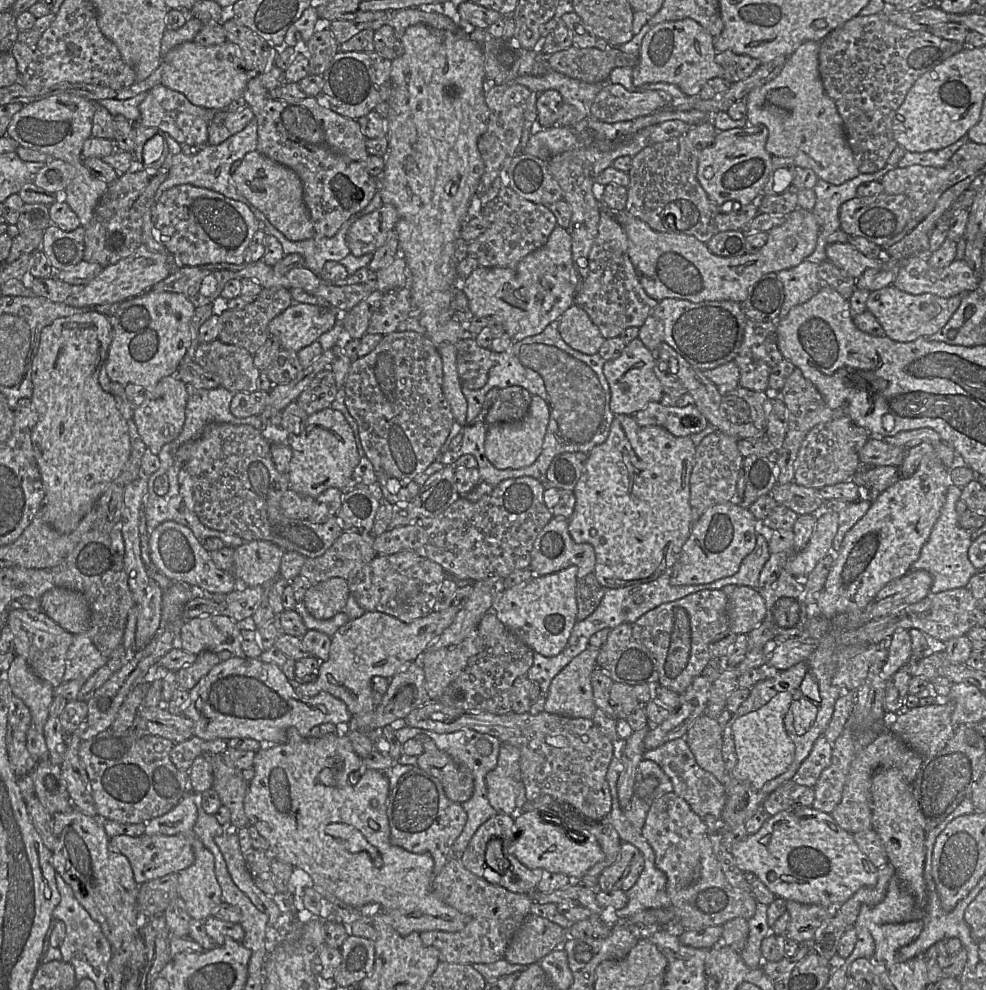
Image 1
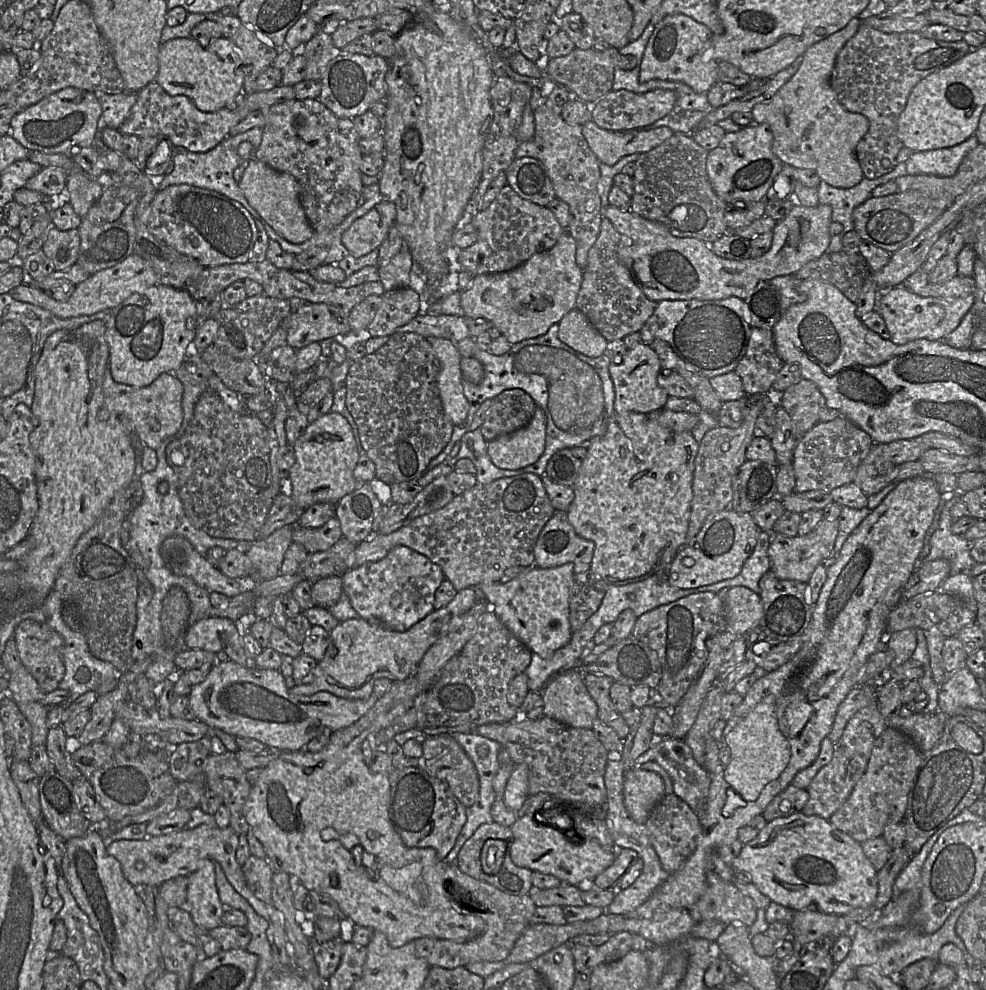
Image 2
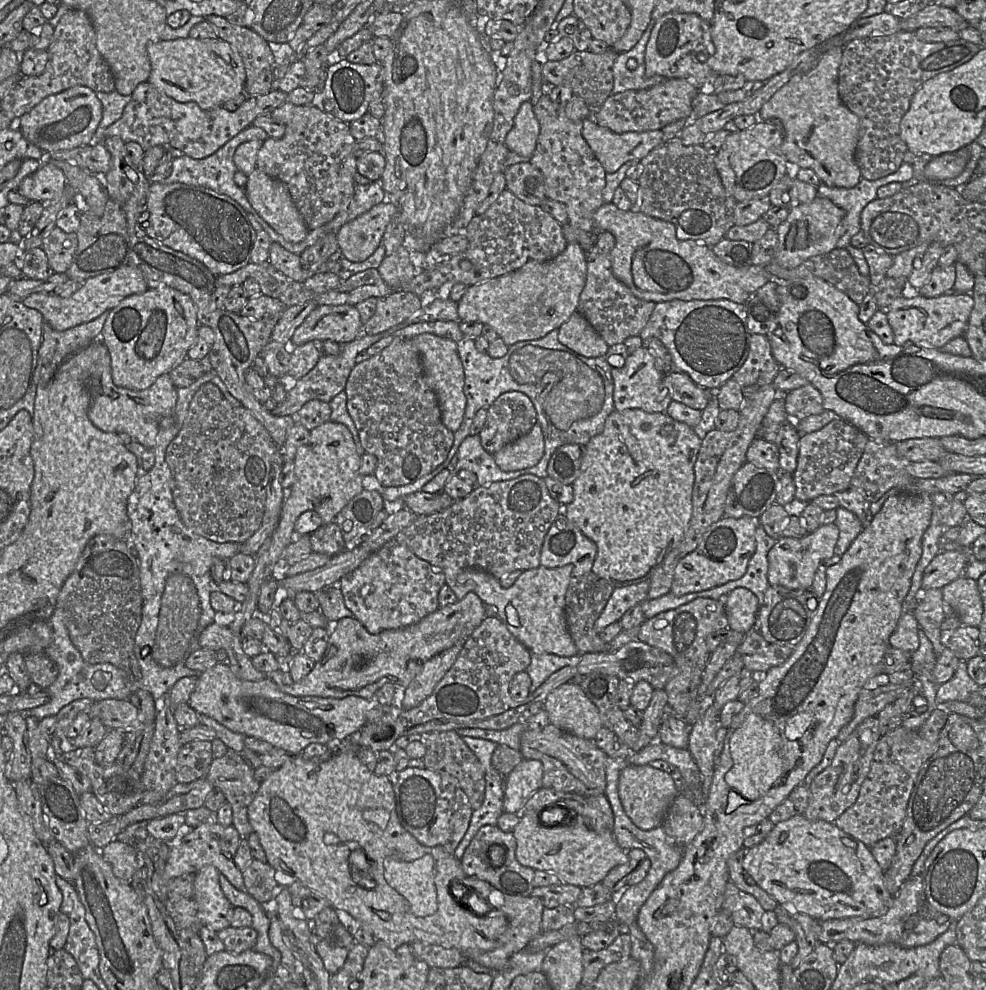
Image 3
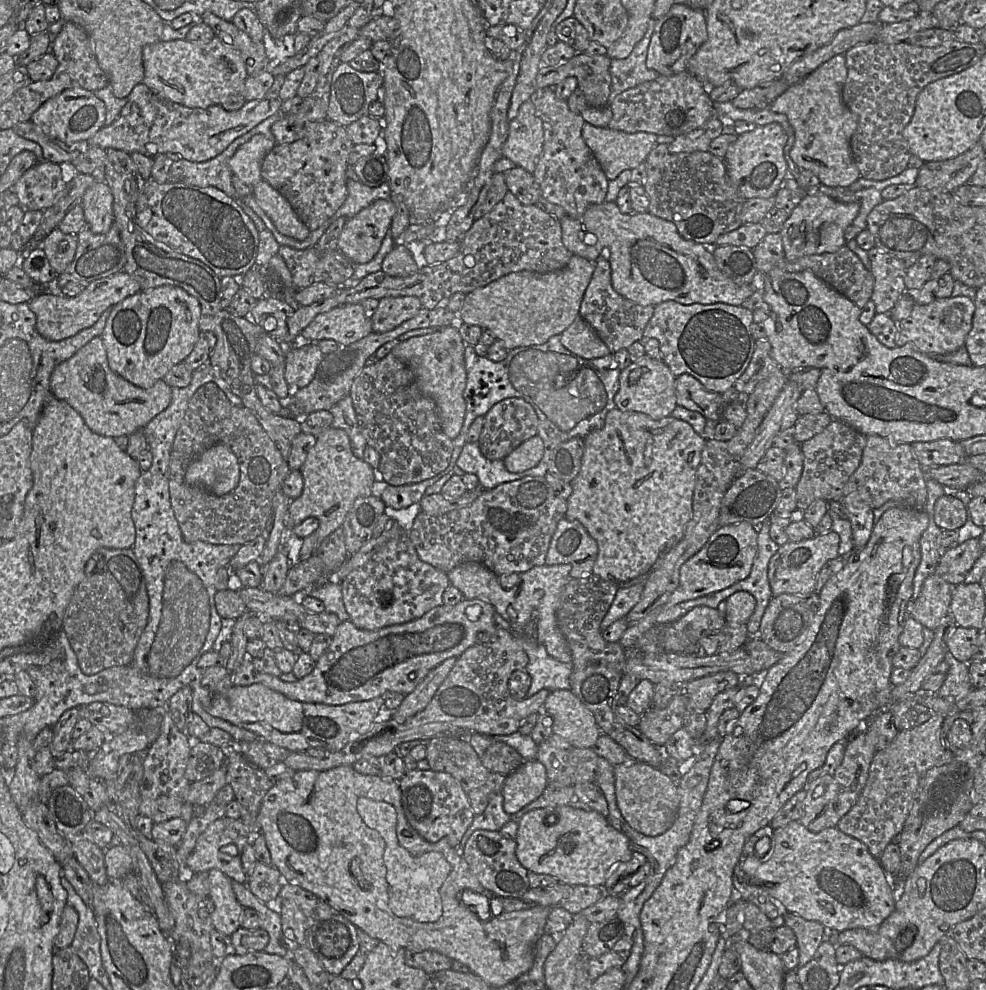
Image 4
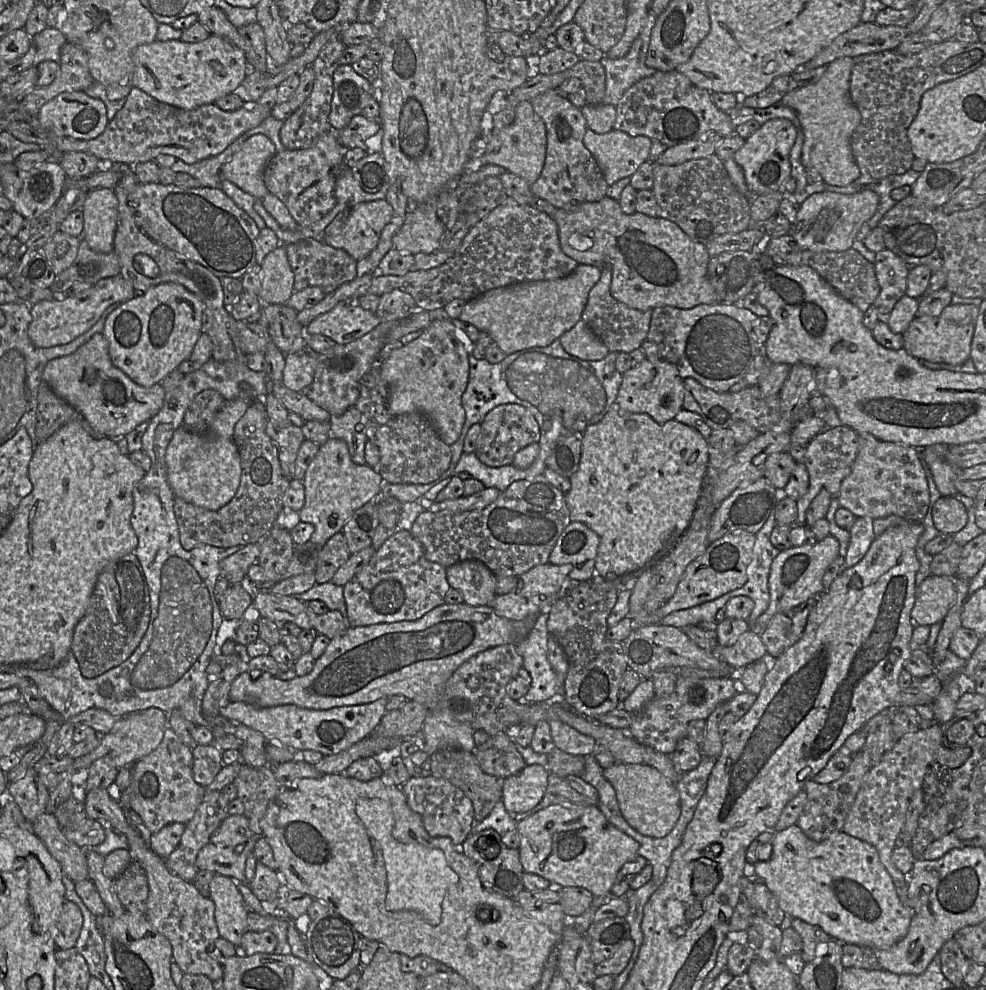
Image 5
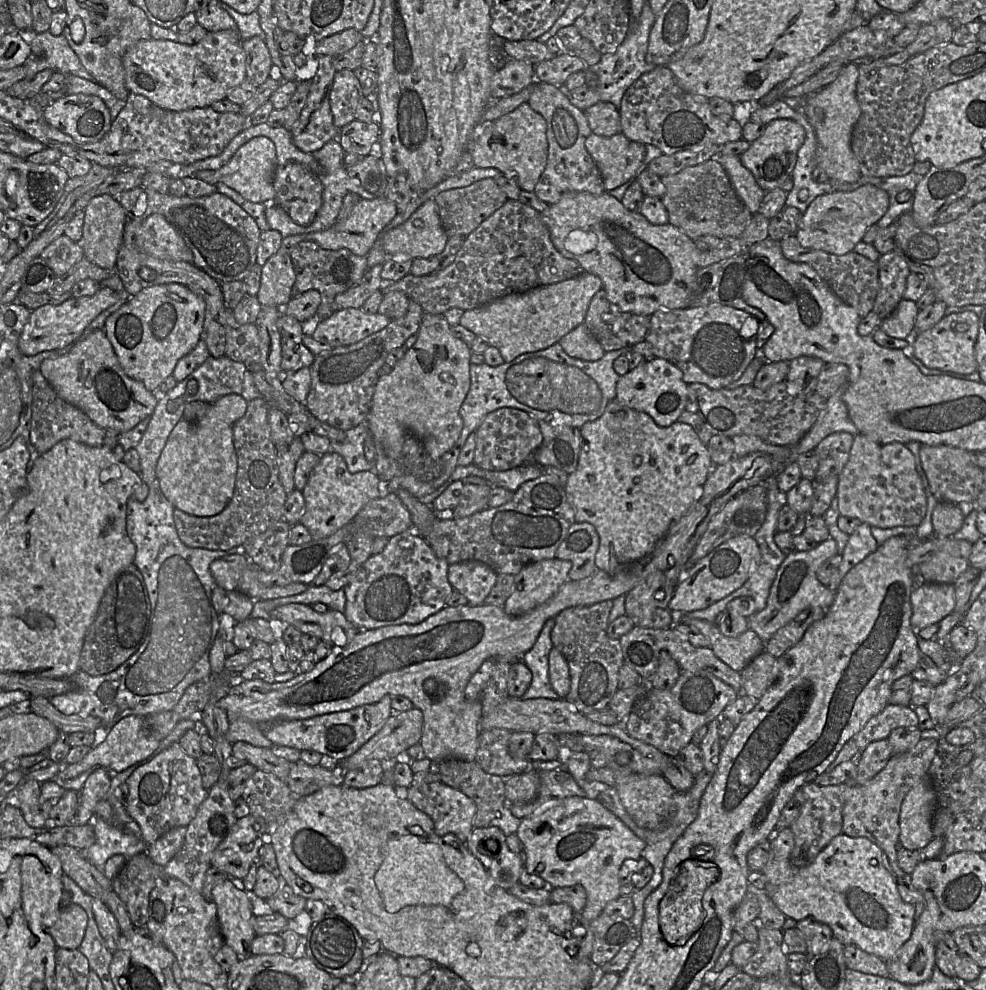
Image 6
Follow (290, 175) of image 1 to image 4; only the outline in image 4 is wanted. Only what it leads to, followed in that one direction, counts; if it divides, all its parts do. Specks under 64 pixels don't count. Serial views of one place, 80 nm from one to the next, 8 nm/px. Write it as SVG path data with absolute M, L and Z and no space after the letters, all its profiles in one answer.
M261 179L256 183L252 187L252 195L281 234L299 241L308 237L310 230L300 220L286 198L268 182Z

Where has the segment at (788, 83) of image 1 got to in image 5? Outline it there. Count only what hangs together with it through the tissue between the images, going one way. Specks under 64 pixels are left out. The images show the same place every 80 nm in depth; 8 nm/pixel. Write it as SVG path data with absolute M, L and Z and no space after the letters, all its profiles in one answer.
M851 57L838 58L826 66L818 82L787 93L781 104L791 108L804 132L801 162L806 169L815 169L831 186L847 186L861 176L851 149L851 137L862 117L850 95L850 79L854 65Z

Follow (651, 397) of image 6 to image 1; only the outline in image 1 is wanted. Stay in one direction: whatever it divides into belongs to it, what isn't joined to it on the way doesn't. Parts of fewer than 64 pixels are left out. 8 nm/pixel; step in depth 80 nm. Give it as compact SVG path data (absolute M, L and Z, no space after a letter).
M639 337L627 344L618 358L604 363L603 373L611 392L610 409L615 415L634 415L650 402L661 402L664 392L654 373L655 364L655 352L650 351Z

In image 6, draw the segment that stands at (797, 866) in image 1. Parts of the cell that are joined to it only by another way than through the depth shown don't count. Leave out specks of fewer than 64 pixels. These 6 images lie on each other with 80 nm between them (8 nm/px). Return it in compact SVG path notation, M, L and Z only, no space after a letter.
M790 827L776 830L770 844L772 859L761 873L765 876L766 892L787 918L812 918L824 923L844 946L857 946L886 962L910 938L915 907L901 898L893 877L883 865L882 850L875 843L865 837L840 833L804 867L791 862L794 835Z

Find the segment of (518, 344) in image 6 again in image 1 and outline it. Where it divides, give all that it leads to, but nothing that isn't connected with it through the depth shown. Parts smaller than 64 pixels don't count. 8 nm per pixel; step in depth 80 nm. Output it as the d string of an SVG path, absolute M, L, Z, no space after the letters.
M557 225L545 245L529 253L514 267L478 266L463 280L472 316L495 317L513 341L541 333L574 304L577 274L568 230Z

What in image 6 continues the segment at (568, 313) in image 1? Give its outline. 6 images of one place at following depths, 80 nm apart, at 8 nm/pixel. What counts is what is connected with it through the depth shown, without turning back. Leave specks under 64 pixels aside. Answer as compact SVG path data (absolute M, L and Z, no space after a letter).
M585 323L564 335L559 343L567 355L584 361L597 361L605 354L605 350L585 326Z

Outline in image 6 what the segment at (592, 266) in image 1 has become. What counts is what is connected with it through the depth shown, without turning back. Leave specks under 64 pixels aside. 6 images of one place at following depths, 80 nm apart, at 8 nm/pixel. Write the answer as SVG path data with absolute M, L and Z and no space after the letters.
M602 288L592 297L584 323L605 352L610 352L645 340L650 316L623 312L608 300Z

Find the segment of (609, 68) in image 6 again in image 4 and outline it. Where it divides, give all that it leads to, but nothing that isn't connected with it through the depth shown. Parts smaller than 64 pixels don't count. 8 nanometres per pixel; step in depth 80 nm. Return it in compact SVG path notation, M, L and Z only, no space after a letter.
M651 17L645 35L635 45L627 58L611 60L611 93L608 99L608 107L622 92L644 82L655 80L661 75L659 72L648 69L646 66L648 46L656 26L656 21L654 17Z

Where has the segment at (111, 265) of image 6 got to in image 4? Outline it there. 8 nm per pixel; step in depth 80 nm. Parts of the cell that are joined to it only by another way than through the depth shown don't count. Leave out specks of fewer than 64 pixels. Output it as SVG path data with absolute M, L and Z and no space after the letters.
M98 180L84 193L80 205L86 225L93 233L105 234L114 224L113 202L111 189L103 180Z

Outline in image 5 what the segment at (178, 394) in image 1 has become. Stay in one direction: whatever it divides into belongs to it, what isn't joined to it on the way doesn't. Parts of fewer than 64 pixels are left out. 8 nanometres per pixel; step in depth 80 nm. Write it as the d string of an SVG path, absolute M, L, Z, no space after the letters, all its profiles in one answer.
M103 333L95 334L74 353L50 360L44 368L43 380L61 399L80 412L96 432L109 438L125 437L139 424L152 419L163 407L166 394L161 383L143 387L117 368L111 361L109 343Z

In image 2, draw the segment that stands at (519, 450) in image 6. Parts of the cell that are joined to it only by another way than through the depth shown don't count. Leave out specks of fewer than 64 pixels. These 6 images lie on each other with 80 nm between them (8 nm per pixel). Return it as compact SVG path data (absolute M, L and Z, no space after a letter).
M519 388L507 389L493 398L480 429L486 442L524 428L531 421L536 404L533 398Z

